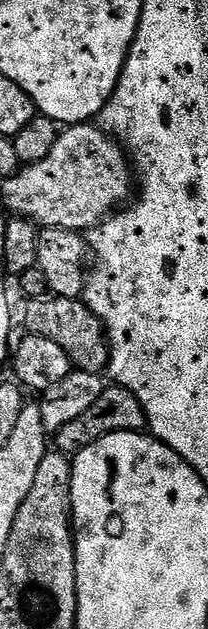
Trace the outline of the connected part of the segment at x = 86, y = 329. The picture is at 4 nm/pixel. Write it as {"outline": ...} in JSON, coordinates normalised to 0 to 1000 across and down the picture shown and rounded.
{"outline":[[[298,469],[149,475],[120,483],[125,520],[149,533],[221,536],[260,547],[288,548],[327,564],[351,582],[380,590],[447,596],[490,596],[529,580],[529,542],[510,537],[510,520],[423,491],[394,475],[313,475]]]}

